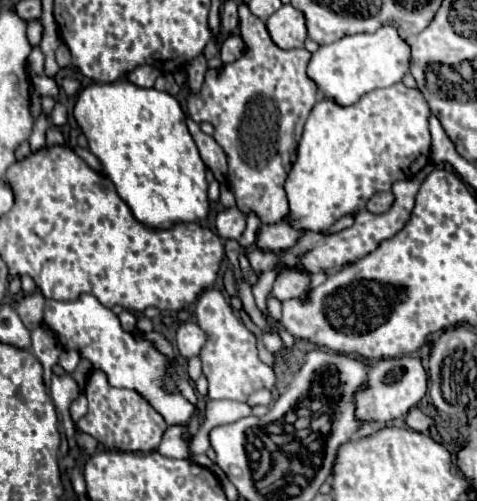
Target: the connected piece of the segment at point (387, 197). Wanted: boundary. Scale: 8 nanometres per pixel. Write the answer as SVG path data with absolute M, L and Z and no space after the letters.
M391 191L377 193L377 195L373 195L373 199L369 199L367 209L369 209L371 213L385 213L385 211L393 205L393 199L395 199L395 195L393 195Z

